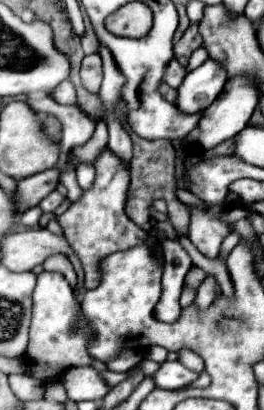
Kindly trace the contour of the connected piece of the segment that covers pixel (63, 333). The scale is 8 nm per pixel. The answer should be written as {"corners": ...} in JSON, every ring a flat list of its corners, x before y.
{"corners":[[48,271,40,273,38,285,34,289,30,341,26,347,28,361,34,365,46,363,46,365,58,367,62,371,66,371,70,367,88,367,88,365,92,365,92,355,88,353,88,343,92,337,94,337,94,333,86,323,80,303,76,301,68,283,64,283,64,277,56,275,56,273,48,273]]}

